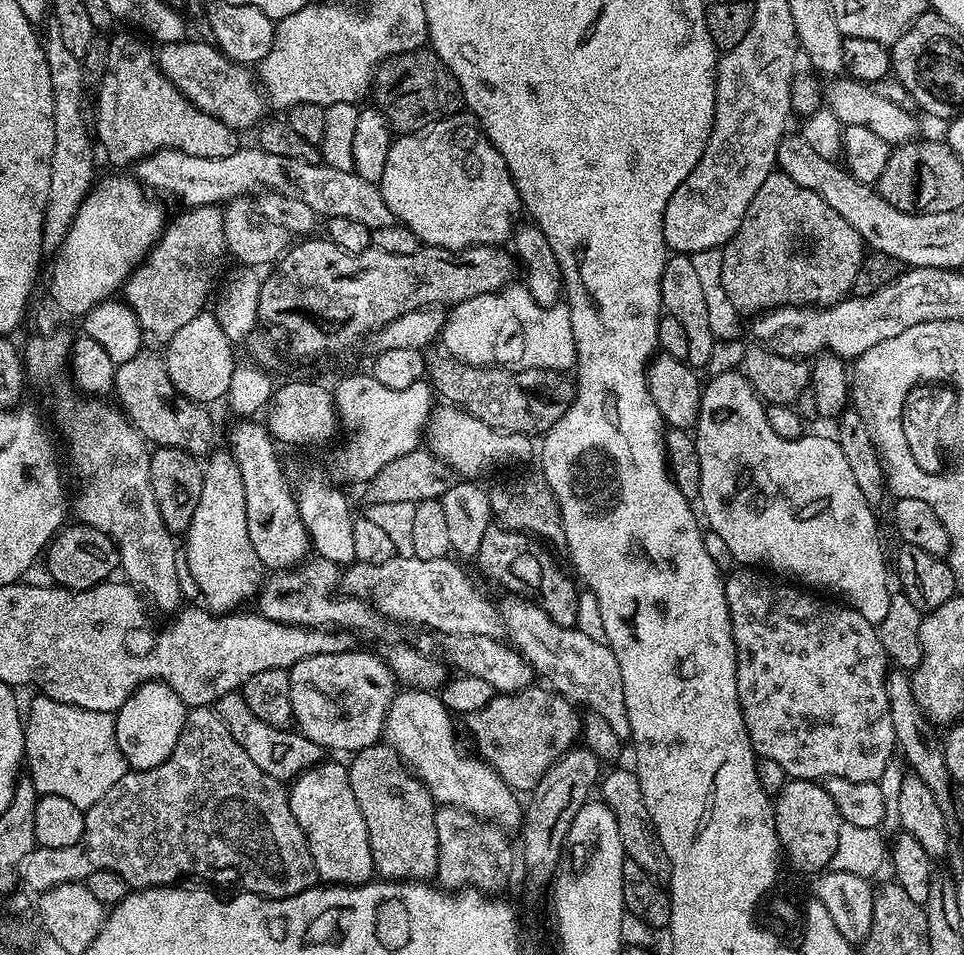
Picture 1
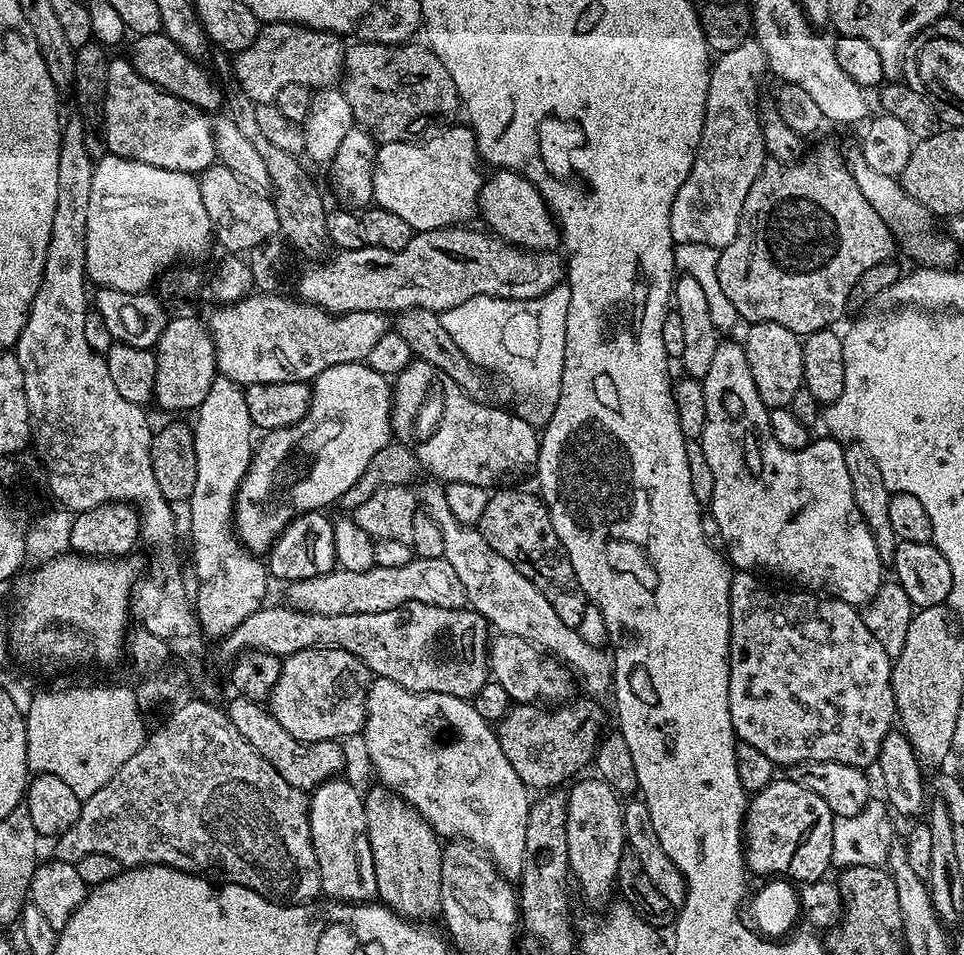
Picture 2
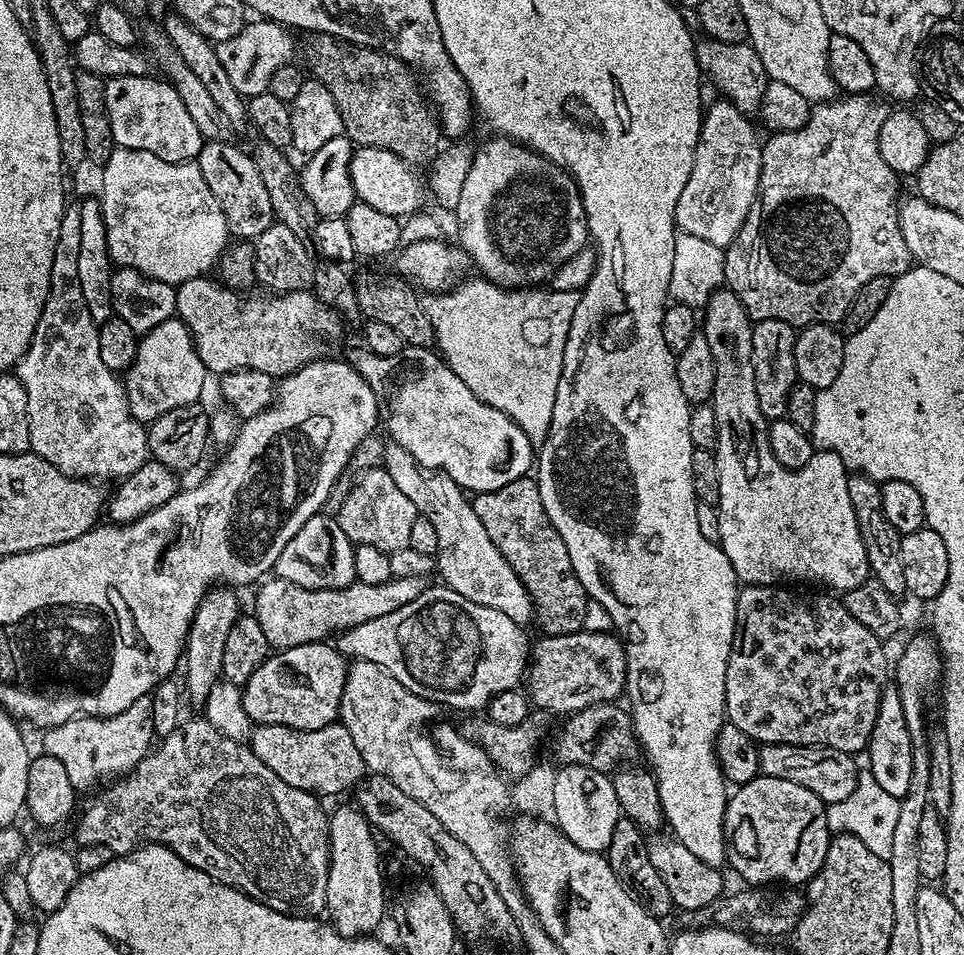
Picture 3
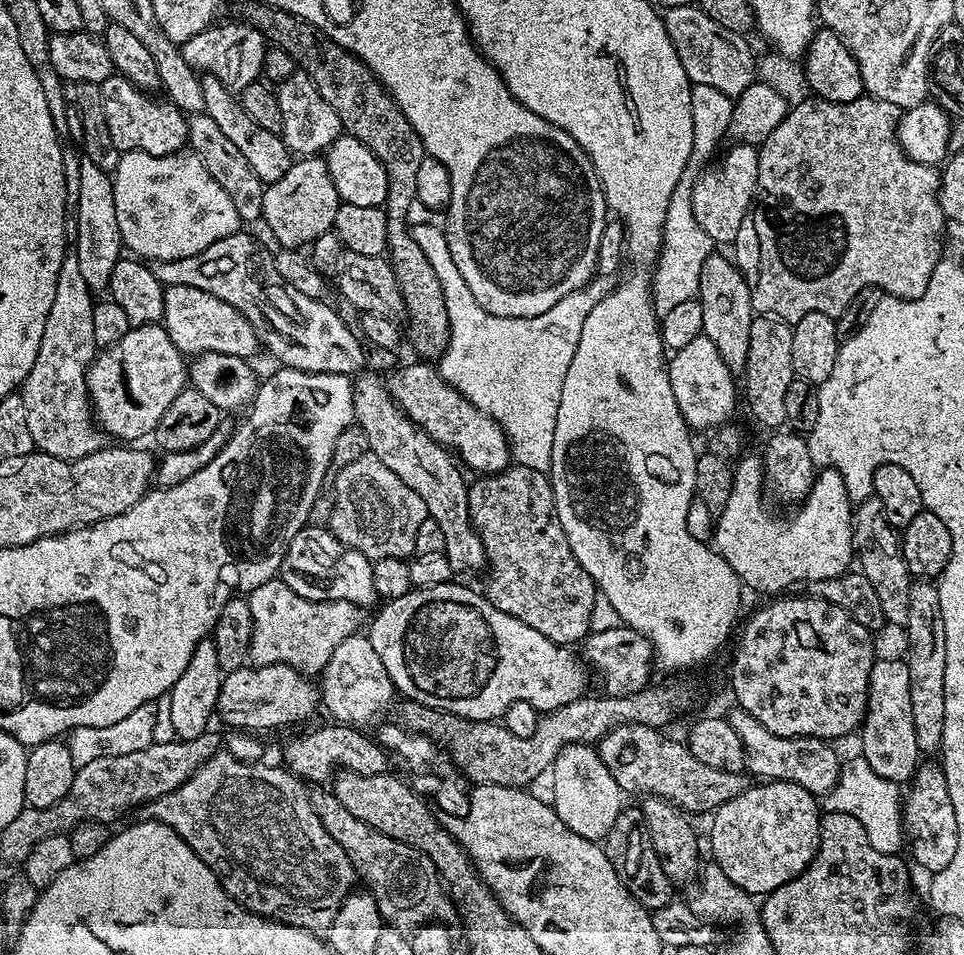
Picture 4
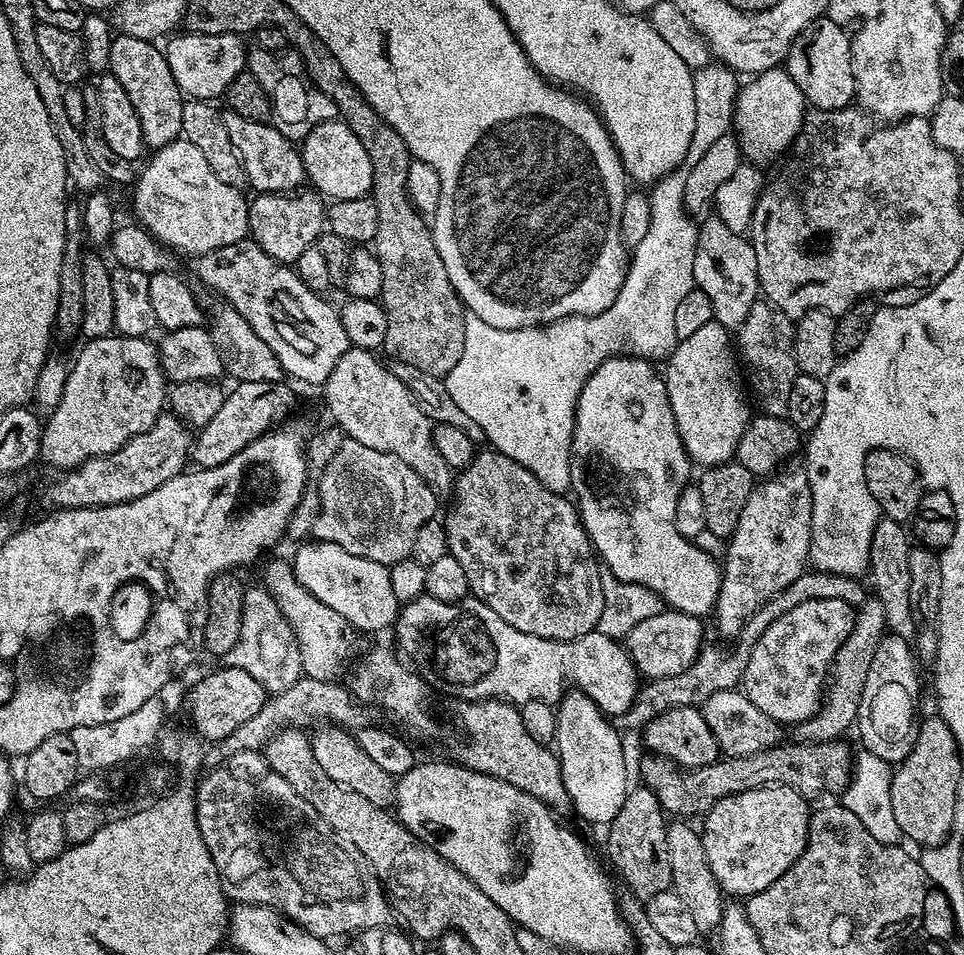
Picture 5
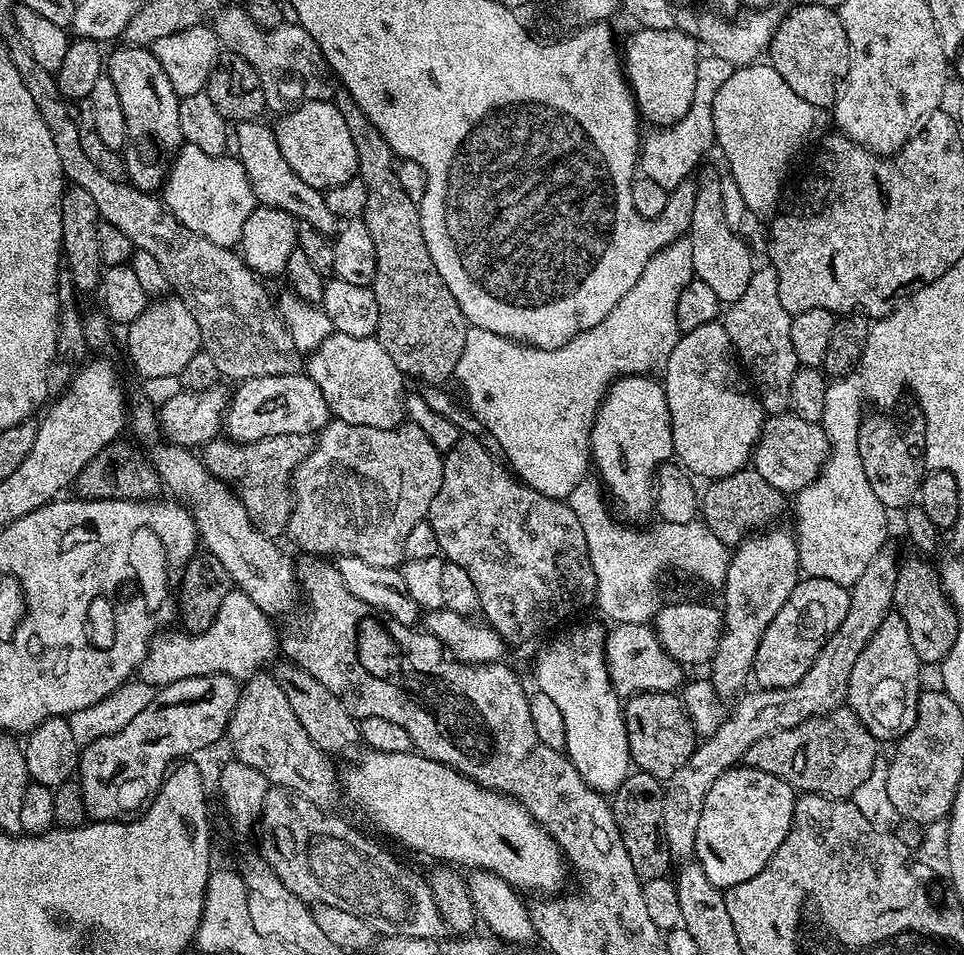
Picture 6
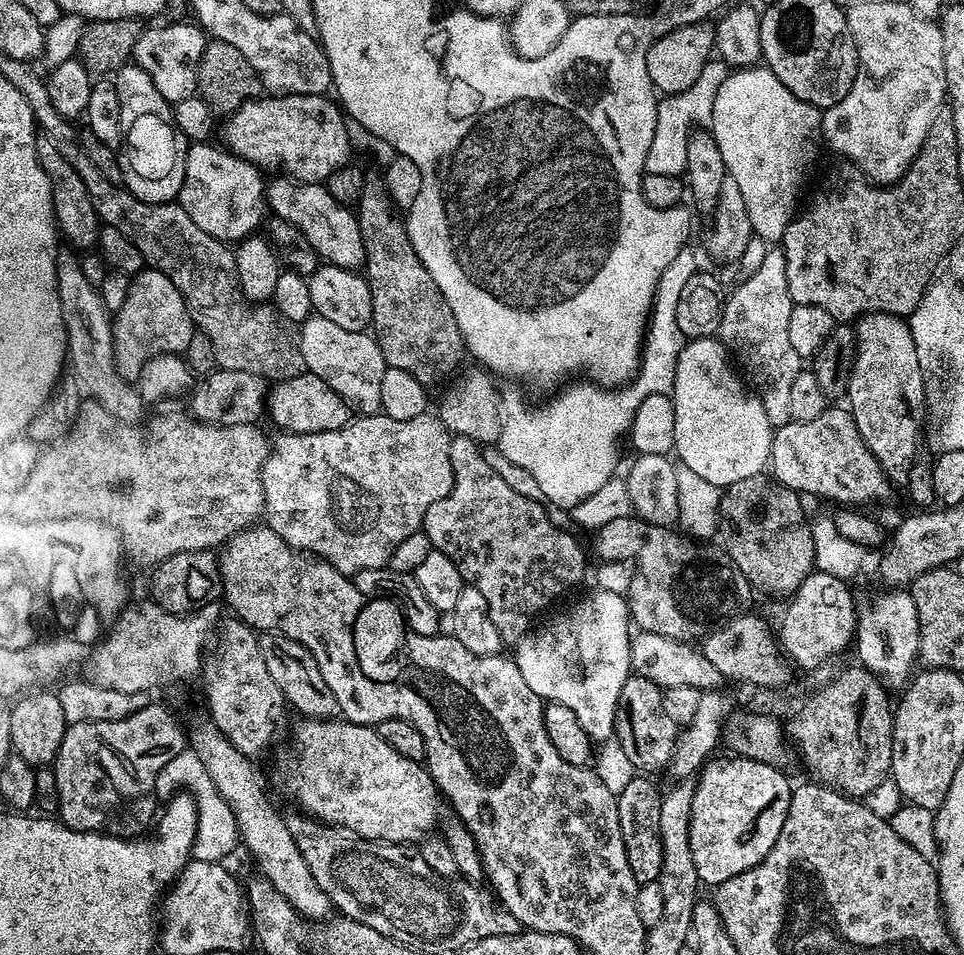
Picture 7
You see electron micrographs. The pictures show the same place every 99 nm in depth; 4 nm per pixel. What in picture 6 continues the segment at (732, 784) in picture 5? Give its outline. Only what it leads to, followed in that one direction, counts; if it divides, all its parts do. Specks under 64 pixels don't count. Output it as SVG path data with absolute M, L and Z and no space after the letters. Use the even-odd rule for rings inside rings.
M847 706L835 708L824 716L804 718L801 721L801 724L793 723L775 736L758 738L747 745L743 763L754 770L782 778L801 793L813 792L831 800L852 798L858 786L870 778L878 761L877 740Z

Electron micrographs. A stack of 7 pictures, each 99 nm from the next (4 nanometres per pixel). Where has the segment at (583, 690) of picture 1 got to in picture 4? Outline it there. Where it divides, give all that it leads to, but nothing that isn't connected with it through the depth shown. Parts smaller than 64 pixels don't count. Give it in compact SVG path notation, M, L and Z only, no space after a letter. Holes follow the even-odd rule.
M357 375L352 397L356 411L354 420L362 430L366 430L368 452L382 462L386 462L386 466L390 466L390 470L394 470L394 474L398 474L398 478L402 478L402 482L406 482L406 486L410 486L410 490L414 490L414 494L418 494L418 498L426 502L429 517L434 522L438 522L442 535L446 537L443 554L449 560L453 573L472 572L475 568L483 569L486 564L484 547L478 534L472 529L472 519L468 509L469 485L466 480L464 484L465 473L458 467L449 449L440 447L438 442L430 439L396 405L396 401L388 393L385 381L379 375Z

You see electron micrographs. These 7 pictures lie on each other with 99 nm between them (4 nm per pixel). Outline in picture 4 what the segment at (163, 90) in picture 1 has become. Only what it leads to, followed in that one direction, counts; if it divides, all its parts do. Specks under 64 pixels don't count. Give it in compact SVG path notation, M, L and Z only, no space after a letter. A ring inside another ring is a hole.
M119 74L106 78L99 85L102 110L106 110L106 130L110 130L110 142L114 142L122 154L145 152L155 156L169 156L188 144L188 116L167 99L155 100L152 97L155 95L136 88Z

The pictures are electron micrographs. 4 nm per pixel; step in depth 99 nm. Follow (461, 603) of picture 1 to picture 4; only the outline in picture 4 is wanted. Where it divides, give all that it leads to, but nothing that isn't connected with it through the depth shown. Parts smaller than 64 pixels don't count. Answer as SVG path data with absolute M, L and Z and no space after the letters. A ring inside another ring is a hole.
M279 578L262 582L246 599L254 618L250 660L257 664L288 664L305 674L319 673L328 663L334 646L361 631L364 616L361 605L341 600L311 600L294 594L290 586Z

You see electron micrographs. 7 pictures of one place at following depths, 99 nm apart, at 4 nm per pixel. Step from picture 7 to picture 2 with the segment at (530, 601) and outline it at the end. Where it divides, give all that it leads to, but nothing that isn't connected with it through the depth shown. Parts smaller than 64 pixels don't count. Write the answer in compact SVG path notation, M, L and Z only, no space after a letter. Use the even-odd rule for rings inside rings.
M503 488L496 490L501 492L493 491L489 495L486 510L482 511L478 523L480 533L492 549L506 558L506 562L510 562L522 575L530 578L530 582L534 582L542 594L546 594L546 602L554 606L554 614L558 614L566 626L577 629L590 601L582 586L578 586L574 566L570 566L570 558L558 534L554 534L548 507L535 491Z

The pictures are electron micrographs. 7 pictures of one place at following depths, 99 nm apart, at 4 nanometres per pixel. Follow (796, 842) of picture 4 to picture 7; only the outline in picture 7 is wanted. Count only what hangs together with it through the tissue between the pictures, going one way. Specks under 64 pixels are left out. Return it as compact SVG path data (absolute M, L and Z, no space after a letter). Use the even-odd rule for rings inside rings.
M718 750L701 762L686 790L686 851L701 881L714 882L754 858L782 826L789 777L767 758L748 752Z

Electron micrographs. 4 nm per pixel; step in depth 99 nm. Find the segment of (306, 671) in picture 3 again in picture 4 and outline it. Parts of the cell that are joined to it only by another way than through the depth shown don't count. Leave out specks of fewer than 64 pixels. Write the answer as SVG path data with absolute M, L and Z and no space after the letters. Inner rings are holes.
M257 664L236 668L227 673L221 682L216 712L232 730L258 730L278 728L282 724L296 724L307 712L321 703L322 696L317 685L312 684L299 668L288 664Z

